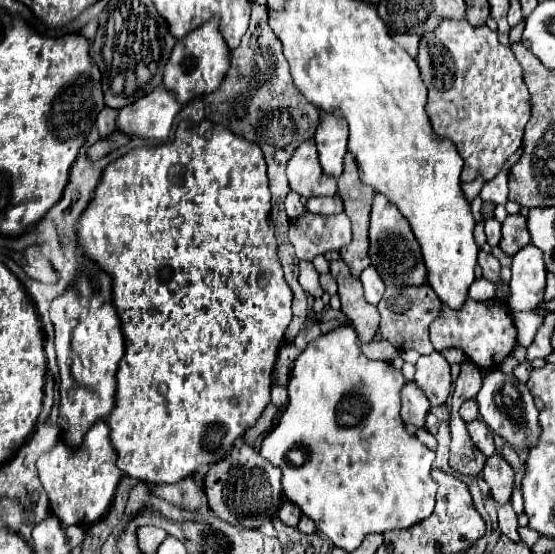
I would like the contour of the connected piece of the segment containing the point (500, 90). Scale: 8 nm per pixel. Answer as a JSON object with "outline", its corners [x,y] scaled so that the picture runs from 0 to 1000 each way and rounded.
{"outline":[[[838,34],[827,42],[798,38],[780,60],[759,67],[751,117],[769,157],[769,208],[787,247],[809,251],[834,287],[831,327],[845,330],[867,319],[885,327],[906,301],[917,280],[932,273],[942,251],[946,222],[953,218],[953,164],[942,150],[939,117],[917,81],[903,81],[895,60],[877,45],[849,49]]]}

